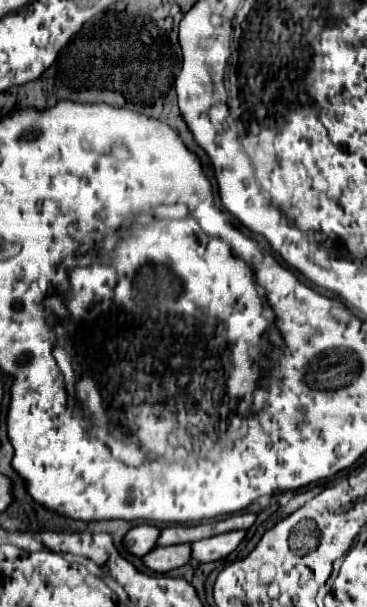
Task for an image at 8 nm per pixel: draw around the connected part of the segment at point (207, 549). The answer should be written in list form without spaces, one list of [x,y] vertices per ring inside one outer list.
[[[233,530],[225,534],[217,534],[199,542],[191,544],[191,558],[197,562],[215,562],[231,554],[237,544],[243,540],[245,532],[243,530]]]

